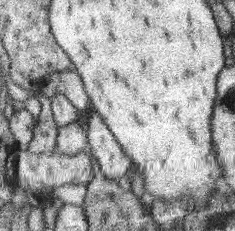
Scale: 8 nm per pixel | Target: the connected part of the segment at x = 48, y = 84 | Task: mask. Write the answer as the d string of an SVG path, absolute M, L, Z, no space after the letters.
M76 70L54 71L54 73L46 75L39 92L51 98L58 93L66 95L74 103L74 107L78 108L78 115L81 115L82 111L86 111L87 107L92 107L82 76Z

